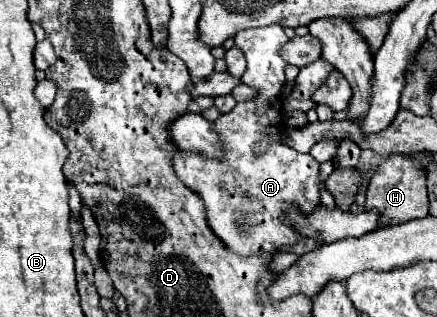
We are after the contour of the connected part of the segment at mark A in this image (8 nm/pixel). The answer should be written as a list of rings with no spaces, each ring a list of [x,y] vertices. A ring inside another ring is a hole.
[[[281,25],[245,29],[235,35],[235,47],[239,47],[247,59],[247,71],[243,73],[241,81],[257,91],[257,99],[237,103],[237,107],[233,107],[233,111],[223,113],[213,123],[213,131],[219,135],[219,149],[223,151],[221,159],[207,157],[199,151],[185,151],[185,149],[177,149],[175,157],[173,157],[173,169],[175,169],[177,177],[181,179],[181,183],[185,183],[185,187],[189,187],[191,191],[197,191],[197,195],[201,195],[201,199],[205,203],[205,213],[209,215],[209,227],[213,227],[213,233],[223,239],[225,247],[237,251],[237,255],[257,255],[257,251],[277,253],[285,247],[297,245],[301,239],[301,233],[295,231],[295,227],[287,219],[289,207],[293,205],[299,213],[313,213],[321,203],[319,163],[311,161],[311,155],[293,151],[291,147],[285,147],[279,141],[279,135],[285,129],[283,99],[279,99],[279,97],[281,97],[281,91],[285,85],[283,69],[287,65],[281,59],[279,49],[287,43],[287,39],[289,37],[285,35],[285,29]],[[267,137],[271,139],[271,145],[265,151],[255,153],[255,145]]]

